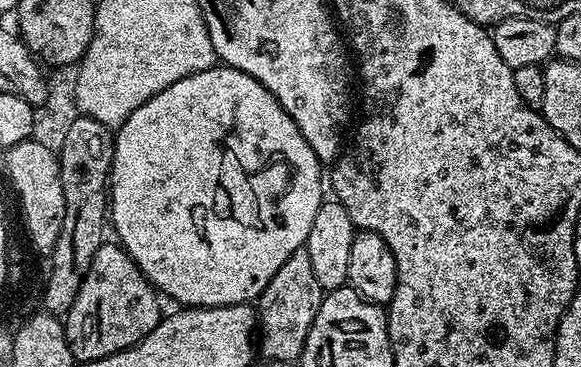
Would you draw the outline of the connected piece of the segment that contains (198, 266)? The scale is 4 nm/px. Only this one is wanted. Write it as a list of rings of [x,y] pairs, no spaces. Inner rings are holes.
[[[216,65],[205,69],[201,73],[193,73],[173,85],[169,89],[161,89],[141,109],[134,113],[121,124],[114,132],[115,152],[113,165],[109,176],[109,223],[119,236],[121,244],[127,255],[139,266],[141,274],[151,282],[156,292],[176,299],[176,304],[188,307],[224,307],[238,303],[251,303],[258,300],[263,294],[265,285],[273,281],[277,269],[293,257],[295,251],[306,244],[309,229],[313,226],[313,217],[317,217],[317,209],[325,201],[325,171],[315,155],[314,149],[305,141],[301,129],[285,113],[283,106],[249,73],[241,73],[235,67]]]

